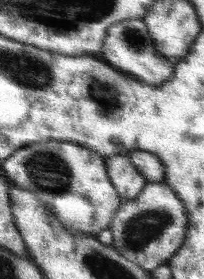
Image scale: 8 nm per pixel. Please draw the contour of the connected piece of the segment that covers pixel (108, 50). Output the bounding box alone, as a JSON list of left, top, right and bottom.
[101,19,174,86]

